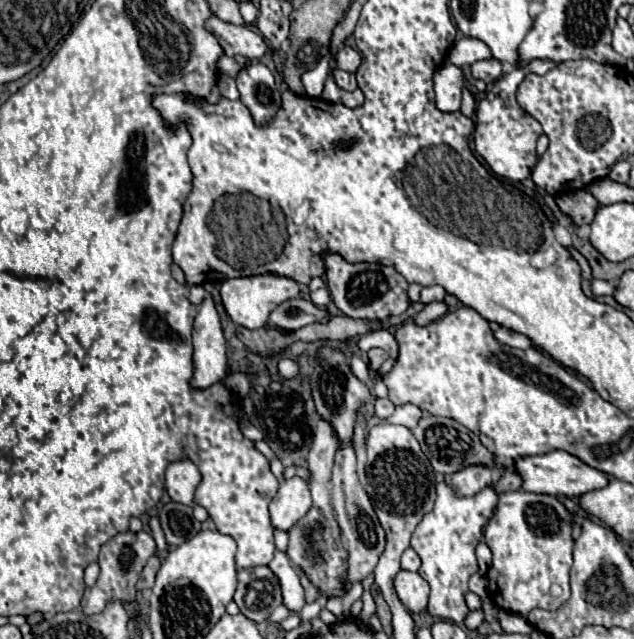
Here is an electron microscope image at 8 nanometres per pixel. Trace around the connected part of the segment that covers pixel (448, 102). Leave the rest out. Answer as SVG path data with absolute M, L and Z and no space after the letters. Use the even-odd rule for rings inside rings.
M445 64L433 76L435 82L435 104L441 112L457 112L461 106L461 88L463 88L463 74L457 66Z

